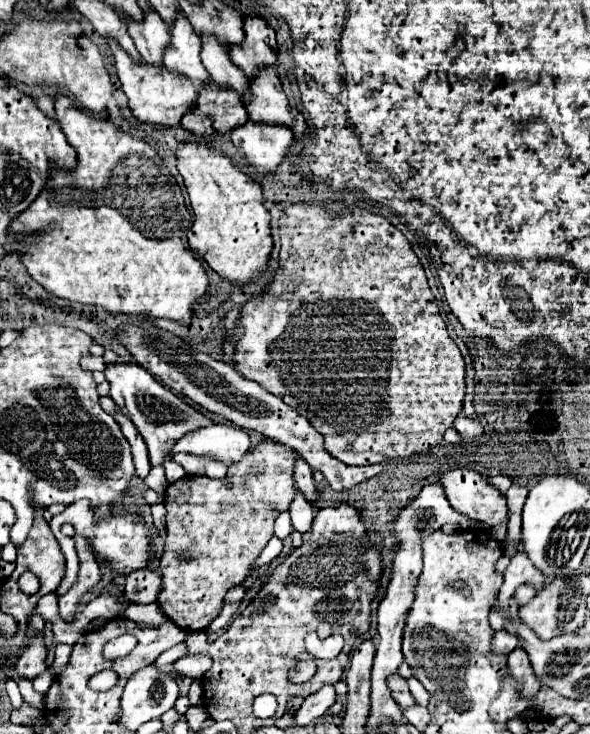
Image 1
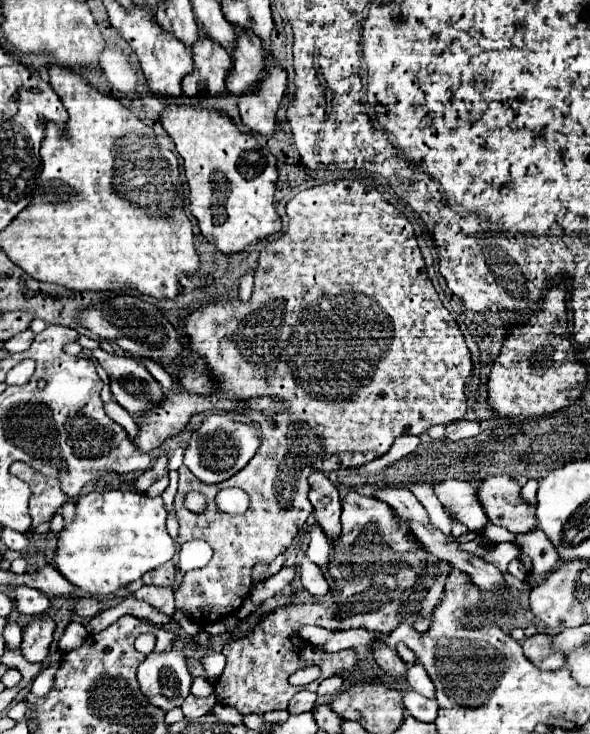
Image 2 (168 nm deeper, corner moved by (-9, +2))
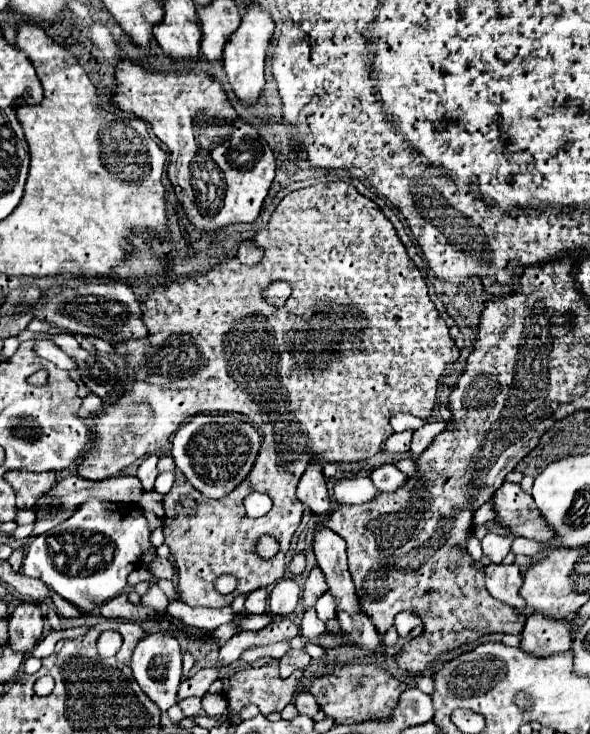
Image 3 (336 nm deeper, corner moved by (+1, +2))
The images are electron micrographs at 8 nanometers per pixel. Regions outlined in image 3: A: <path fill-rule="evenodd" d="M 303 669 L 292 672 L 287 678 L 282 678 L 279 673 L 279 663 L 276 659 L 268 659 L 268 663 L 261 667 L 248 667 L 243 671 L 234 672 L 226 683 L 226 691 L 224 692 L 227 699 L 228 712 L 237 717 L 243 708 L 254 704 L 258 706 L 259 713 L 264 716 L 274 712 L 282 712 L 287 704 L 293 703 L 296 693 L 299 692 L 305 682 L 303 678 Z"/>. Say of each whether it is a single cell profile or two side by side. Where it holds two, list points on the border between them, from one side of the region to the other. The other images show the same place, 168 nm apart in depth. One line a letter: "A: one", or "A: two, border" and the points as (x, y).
A: one

